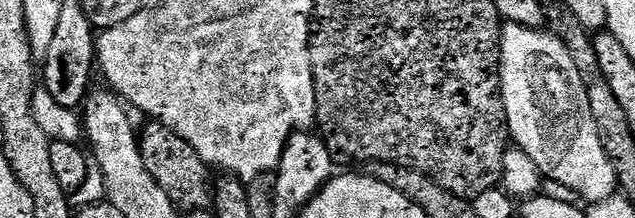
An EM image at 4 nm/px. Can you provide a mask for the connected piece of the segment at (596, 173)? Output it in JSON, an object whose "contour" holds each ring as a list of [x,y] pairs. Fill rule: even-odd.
{"contour":[[[507,23],[502,29],[502,101],[506,107],[508,136],[532,162],[536,162],[543,177],[562,182],[574,190],[578,197],[587,201],[607,200],[615,195],[618,179],[612,168],[608,154],[604,152],[604,142],[596,130],[596,118],[592,118],[590,92],[586,89],[580,70],[572,58],[567,41],[553,36],[547,30],[525,28],[519,24]]]}

